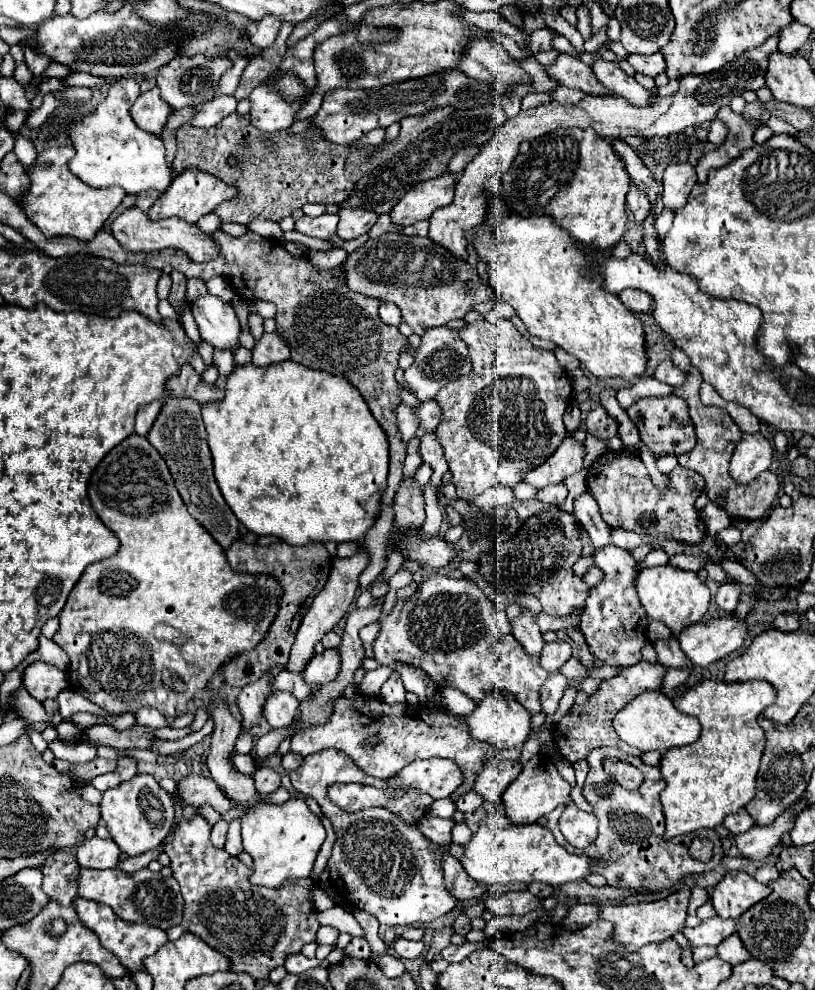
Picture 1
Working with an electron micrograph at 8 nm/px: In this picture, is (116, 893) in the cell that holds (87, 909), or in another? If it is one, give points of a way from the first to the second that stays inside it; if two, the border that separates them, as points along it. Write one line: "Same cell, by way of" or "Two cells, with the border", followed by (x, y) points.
Two cells, with the border (77, 897), (107, 904), (122, 920), (138, 924), (149, 924), (166, 932)

